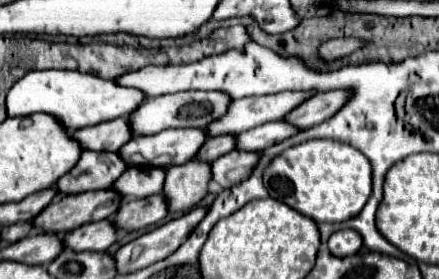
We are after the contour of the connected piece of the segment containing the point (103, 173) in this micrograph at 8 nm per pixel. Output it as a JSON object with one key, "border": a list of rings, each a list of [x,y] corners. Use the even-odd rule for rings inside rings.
{"border":[[[83,151],[77,165],[61,177],[55,187],[63,195],[109,189],[125,169],[127,167],[117,153]]]}

